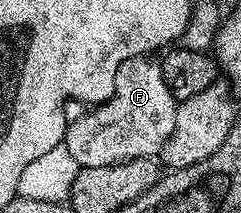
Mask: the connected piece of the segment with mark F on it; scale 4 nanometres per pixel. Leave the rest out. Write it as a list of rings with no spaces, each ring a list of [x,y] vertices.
[[[147,56],[117,66],[115,89],[107,101],[67,125],[65,143],[79,168],[113,166],[133,158],[158,157],[177,126],[179,105],[163,77],[162,63]]]

